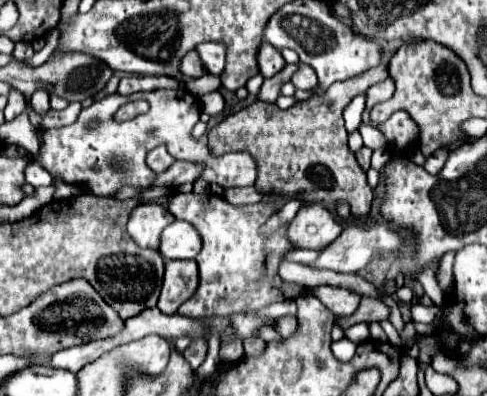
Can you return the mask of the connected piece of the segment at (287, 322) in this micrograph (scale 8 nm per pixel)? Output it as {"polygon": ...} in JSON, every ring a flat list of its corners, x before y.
{"polygon":[[286,315,286,317,280,317,280,327,274,327,274,329,276,329,282,337,288,337,288,335,292,335,292,333,296,331,296,327,298,327,296,317]]}

